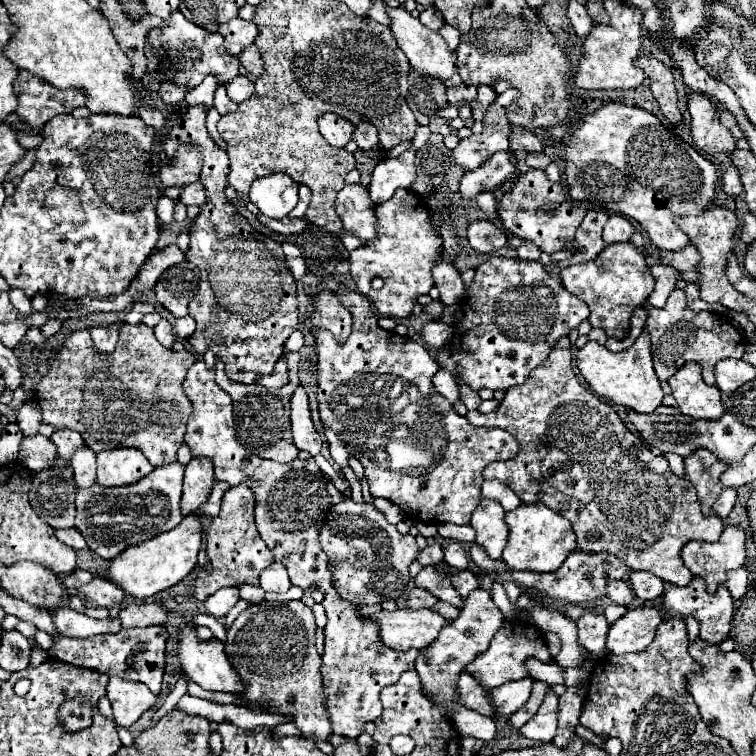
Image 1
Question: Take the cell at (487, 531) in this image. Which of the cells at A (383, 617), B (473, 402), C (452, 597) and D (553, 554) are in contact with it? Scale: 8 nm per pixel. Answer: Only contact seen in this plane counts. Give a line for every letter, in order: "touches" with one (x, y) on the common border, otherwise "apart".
A: apart
B: apart
C: apart
D: touches (507, 535)

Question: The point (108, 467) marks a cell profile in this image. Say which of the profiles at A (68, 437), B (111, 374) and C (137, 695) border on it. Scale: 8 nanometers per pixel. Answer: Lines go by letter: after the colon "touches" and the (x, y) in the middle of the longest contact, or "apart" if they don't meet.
A: apart
B: touches (133, 448)
C: apart

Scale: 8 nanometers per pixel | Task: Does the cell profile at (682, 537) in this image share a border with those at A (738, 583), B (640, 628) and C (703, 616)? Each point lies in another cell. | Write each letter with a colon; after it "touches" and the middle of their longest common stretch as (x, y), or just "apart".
A: apart
B: apart
C: touches (681, 585)

